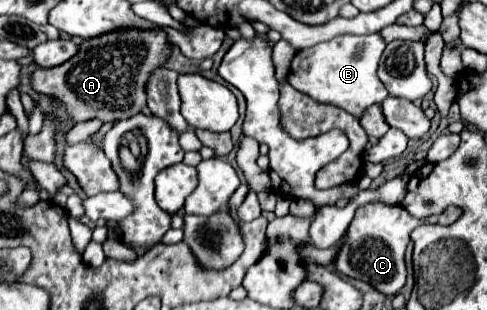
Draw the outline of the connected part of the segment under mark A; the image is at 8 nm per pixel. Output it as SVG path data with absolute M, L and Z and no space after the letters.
M113 30L99 38L81 40L75 58L63 62L63 66L35 68L31 74L31 88L63 104L73 124L93 118L103 124L115 124L143 112L147 106L145 86L149 76L169 60L171 50L173 46L167 42L163 30Z

